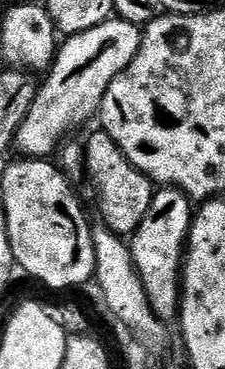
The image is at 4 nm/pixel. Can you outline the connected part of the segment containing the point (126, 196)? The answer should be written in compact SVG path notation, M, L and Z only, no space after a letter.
M95 130L84 143L84 172L94 183L94 188L98 191L98 212L102 215L101 223L107 228L111 228L115 234L123 238L129 237L140 226L140 222L148 214L150 203L154 200L156 185L112 142L112 138L107 132Z

